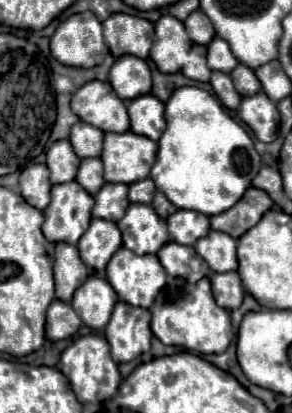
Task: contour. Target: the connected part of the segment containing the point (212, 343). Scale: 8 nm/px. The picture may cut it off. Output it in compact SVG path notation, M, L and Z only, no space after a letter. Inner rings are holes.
M169 277L165 289L161 289L161 293L157 295L157 299L149 311L153 317L151 331L165 345L179 345L179 347L209 355L209 353L223 353L233 339L229 311L225 311L225 309L217 307L217 303L213 303L213 293L211 293L207 277L197 283Z

